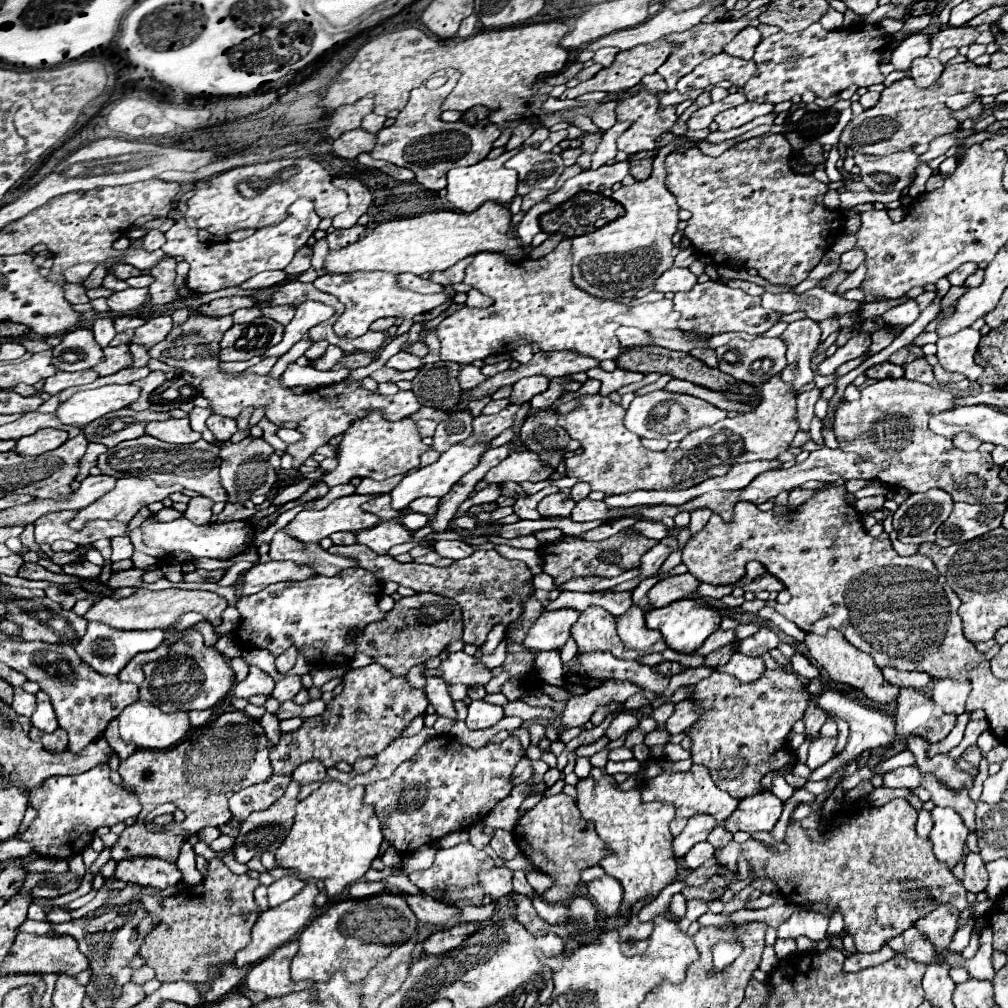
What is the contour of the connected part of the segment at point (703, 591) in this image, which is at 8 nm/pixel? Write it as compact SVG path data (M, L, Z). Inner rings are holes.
M700 584L696 596L700 596L700 598L724 598L724 596L732 594L734 588L735 585L712 586L712 584Z

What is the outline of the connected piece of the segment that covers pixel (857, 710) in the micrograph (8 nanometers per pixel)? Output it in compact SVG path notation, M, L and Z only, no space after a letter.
M826 690L824 694L820 694L816 702L818 702L818 706L820 706L822 710L832 712L834 716L838 716L838 718L842 718L842 720L849 723L850 734L844 750L842 750L838 756L834 756L828 764L816 768L816 770L812 772L812 778L810 778L810 780L824 780L824 778L828 778L840 764L846 764L846 762L858 758L862 752L866 752L866 750L876 750L876 748L880 748L880 746L882 746L882 748L888 748L888 746L892 744L892 738L894 738L894 720L892 720L890 716L886 716L886 714L882 714L882 712L878 712L878 710L866 708L866 706L862 706L860 702L854 702L854 700L846 698L844 694L830 692L830 690Z

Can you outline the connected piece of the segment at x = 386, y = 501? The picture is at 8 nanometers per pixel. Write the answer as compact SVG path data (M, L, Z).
M382 494L378 498L374 498L372 502L364 504L364 510L380 516L382 520L390 520L390 518L400 518L404 512L394 512L394 508L390 506L390 494Z

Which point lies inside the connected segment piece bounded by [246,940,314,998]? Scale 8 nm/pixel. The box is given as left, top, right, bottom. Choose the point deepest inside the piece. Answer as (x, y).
(272, 976)

